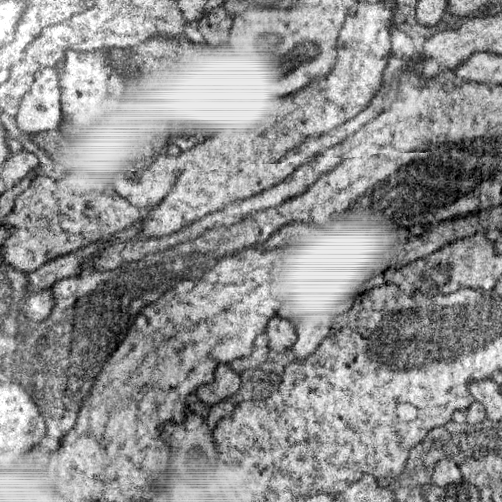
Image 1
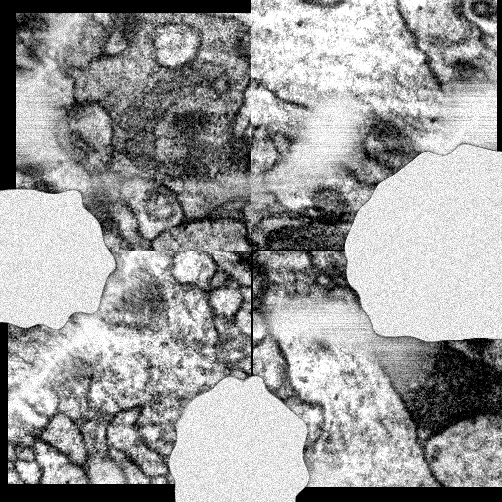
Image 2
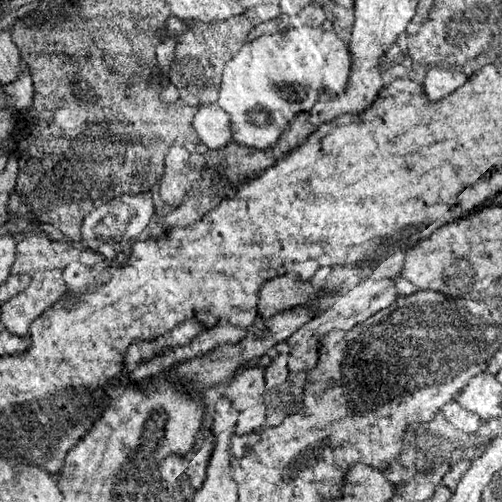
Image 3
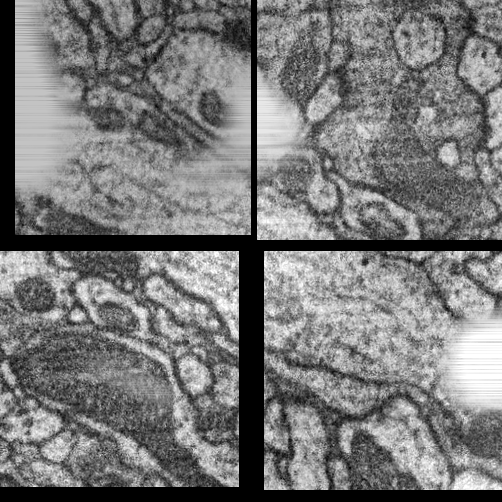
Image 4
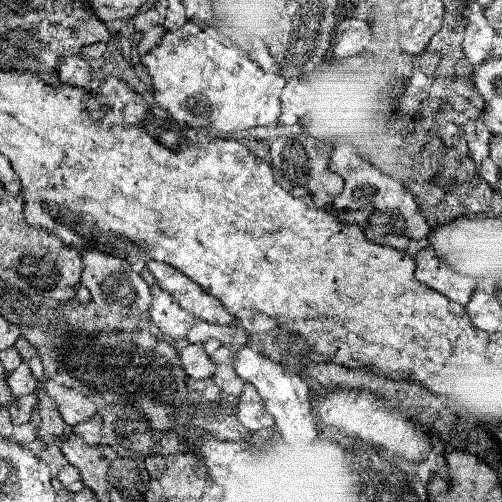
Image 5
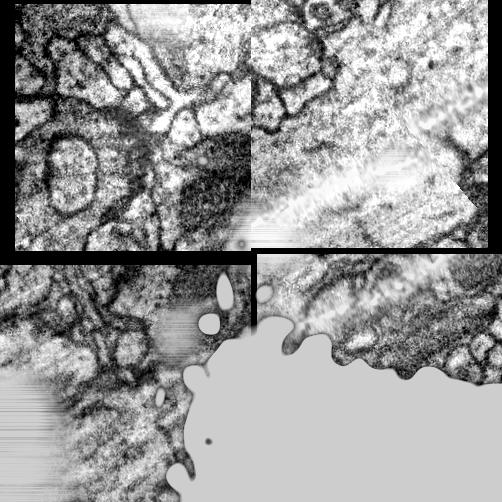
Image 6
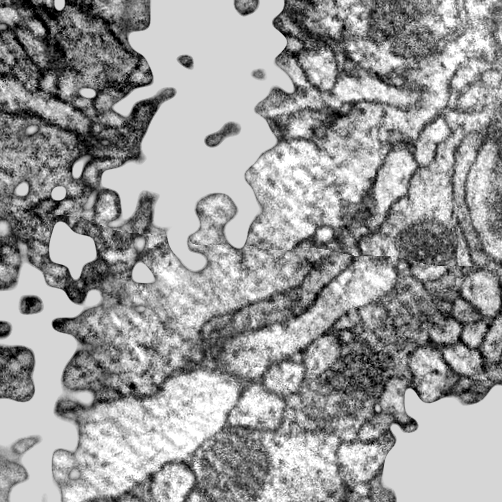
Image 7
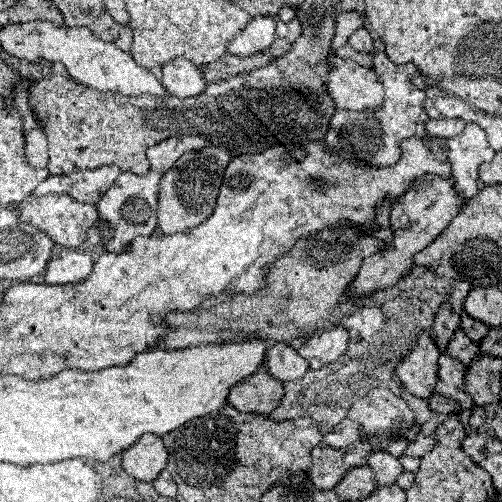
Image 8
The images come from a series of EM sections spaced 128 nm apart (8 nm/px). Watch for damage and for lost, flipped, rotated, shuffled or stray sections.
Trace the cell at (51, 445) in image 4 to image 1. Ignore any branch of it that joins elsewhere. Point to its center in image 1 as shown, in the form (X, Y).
(477, 414)

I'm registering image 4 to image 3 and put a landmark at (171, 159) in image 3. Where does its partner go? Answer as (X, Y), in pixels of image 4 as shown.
(323, 162)

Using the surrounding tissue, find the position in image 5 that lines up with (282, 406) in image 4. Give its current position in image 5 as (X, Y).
(269, 390)

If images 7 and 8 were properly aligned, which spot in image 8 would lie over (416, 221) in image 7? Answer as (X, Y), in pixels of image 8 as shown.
(472, 247)

